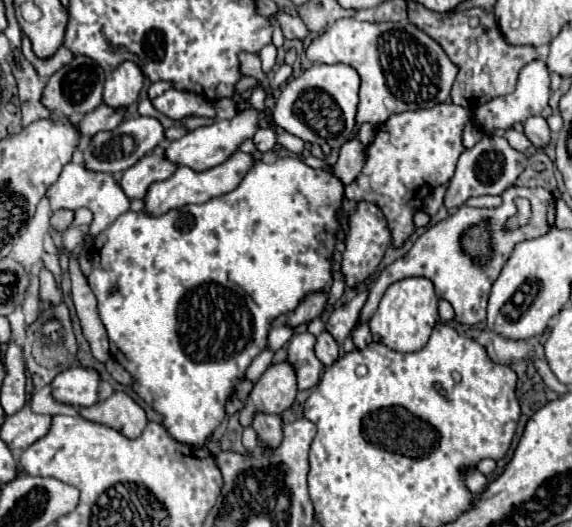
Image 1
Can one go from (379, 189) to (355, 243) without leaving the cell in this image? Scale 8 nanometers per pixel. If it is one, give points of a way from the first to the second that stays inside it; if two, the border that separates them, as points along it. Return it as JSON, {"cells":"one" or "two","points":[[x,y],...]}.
{"cells":"two","points":[[358,202],[374,203],[374,206],[381,210],[391,234],[392,245]]}

